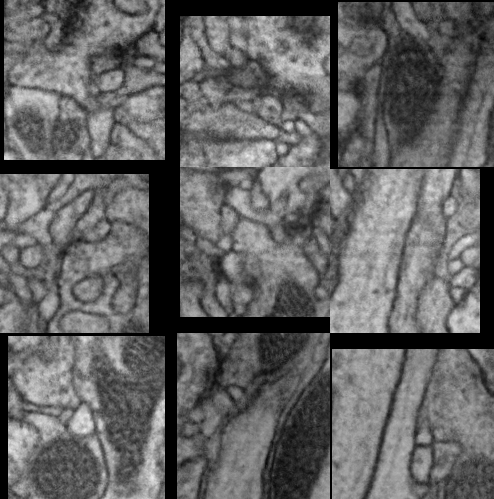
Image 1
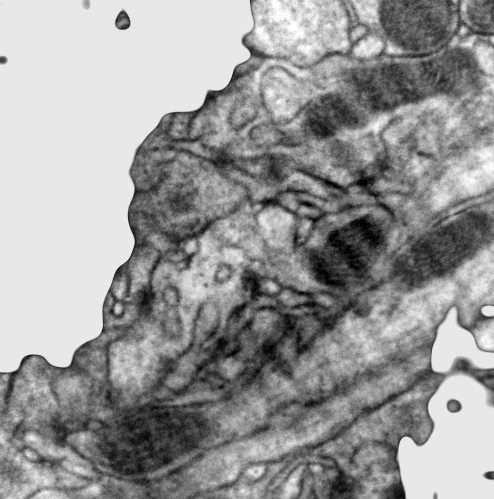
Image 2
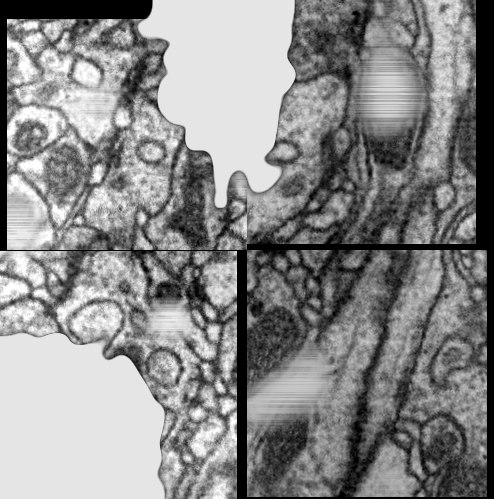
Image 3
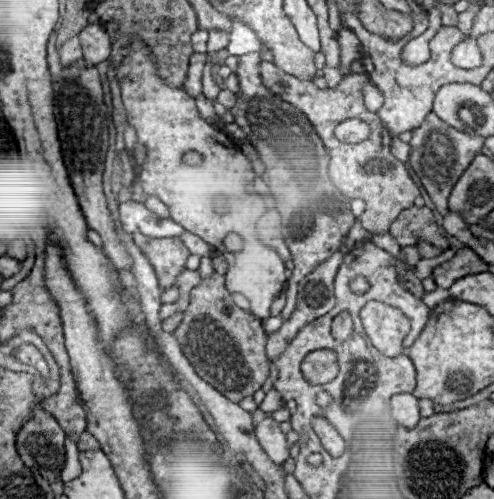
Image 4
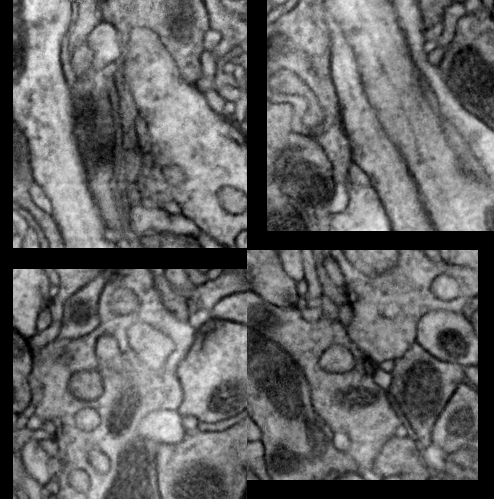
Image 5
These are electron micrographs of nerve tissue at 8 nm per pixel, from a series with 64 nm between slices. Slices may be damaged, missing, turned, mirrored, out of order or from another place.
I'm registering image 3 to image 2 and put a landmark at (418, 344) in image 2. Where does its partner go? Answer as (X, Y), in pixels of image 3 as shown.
(371, 391)

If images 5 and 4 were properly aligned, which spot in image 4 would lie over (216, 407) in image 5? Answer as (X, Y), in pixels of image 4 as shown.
(451, 388)

